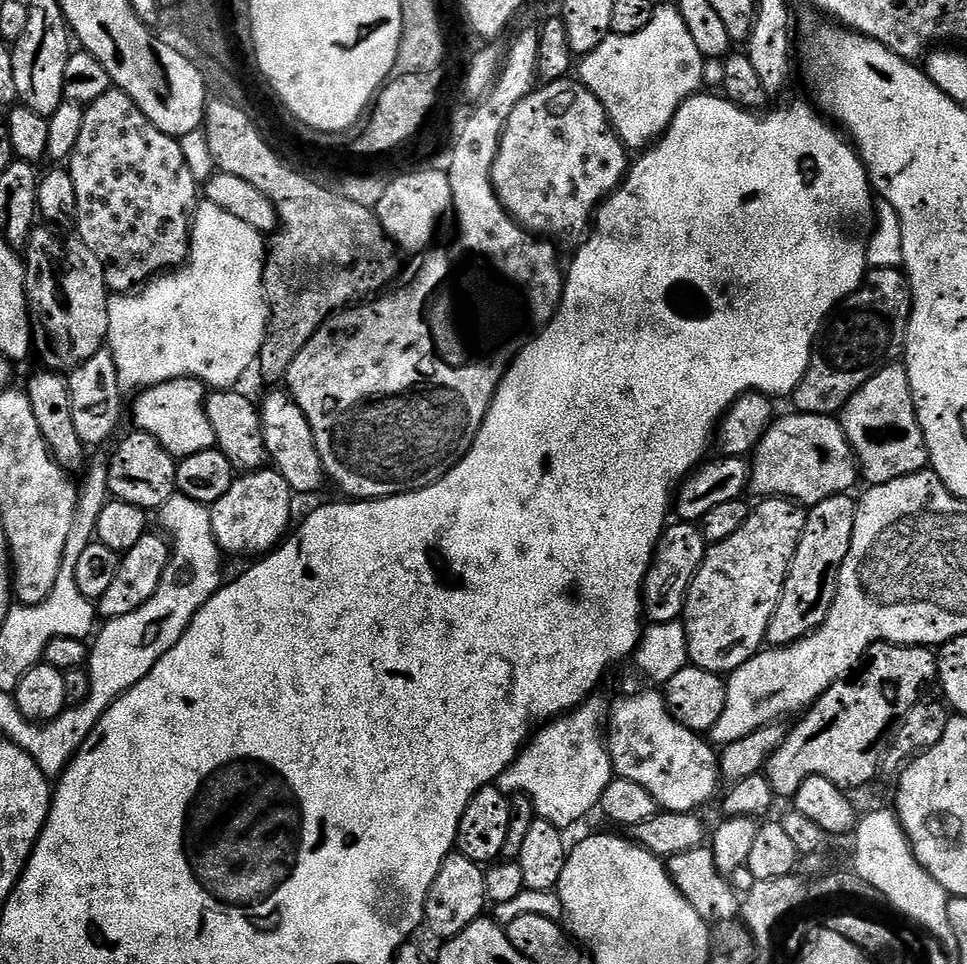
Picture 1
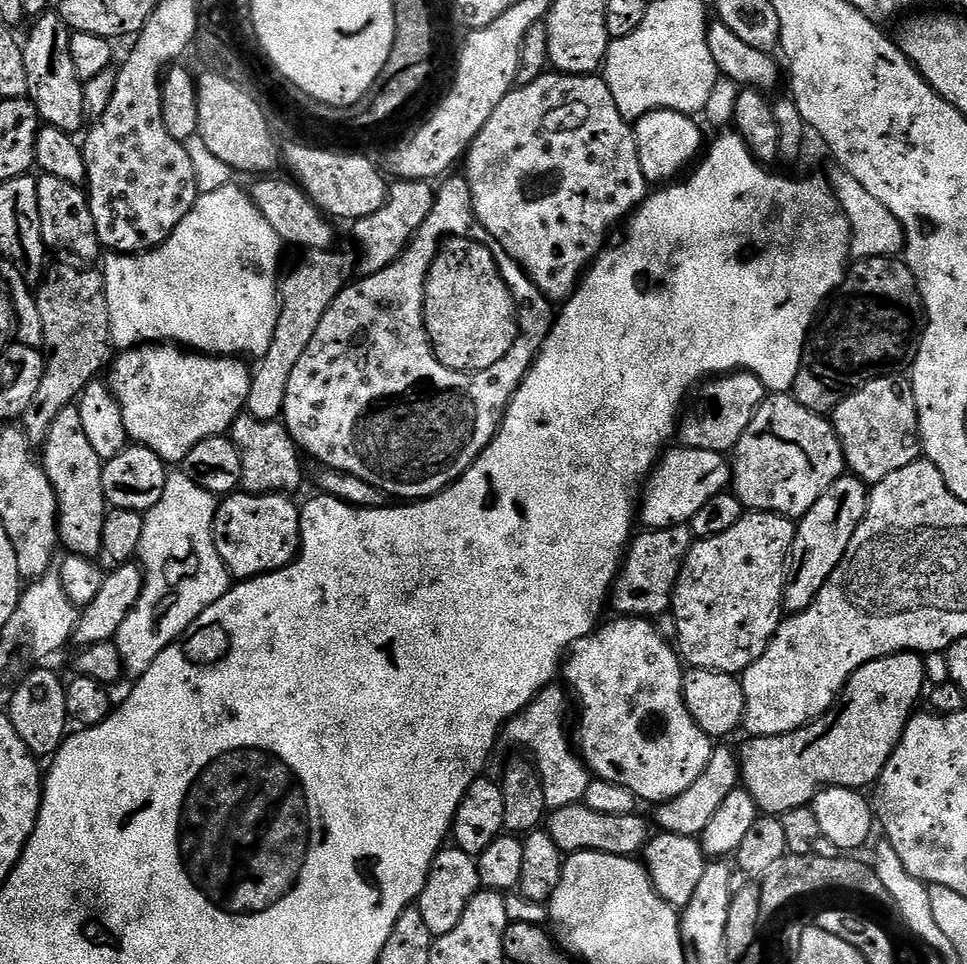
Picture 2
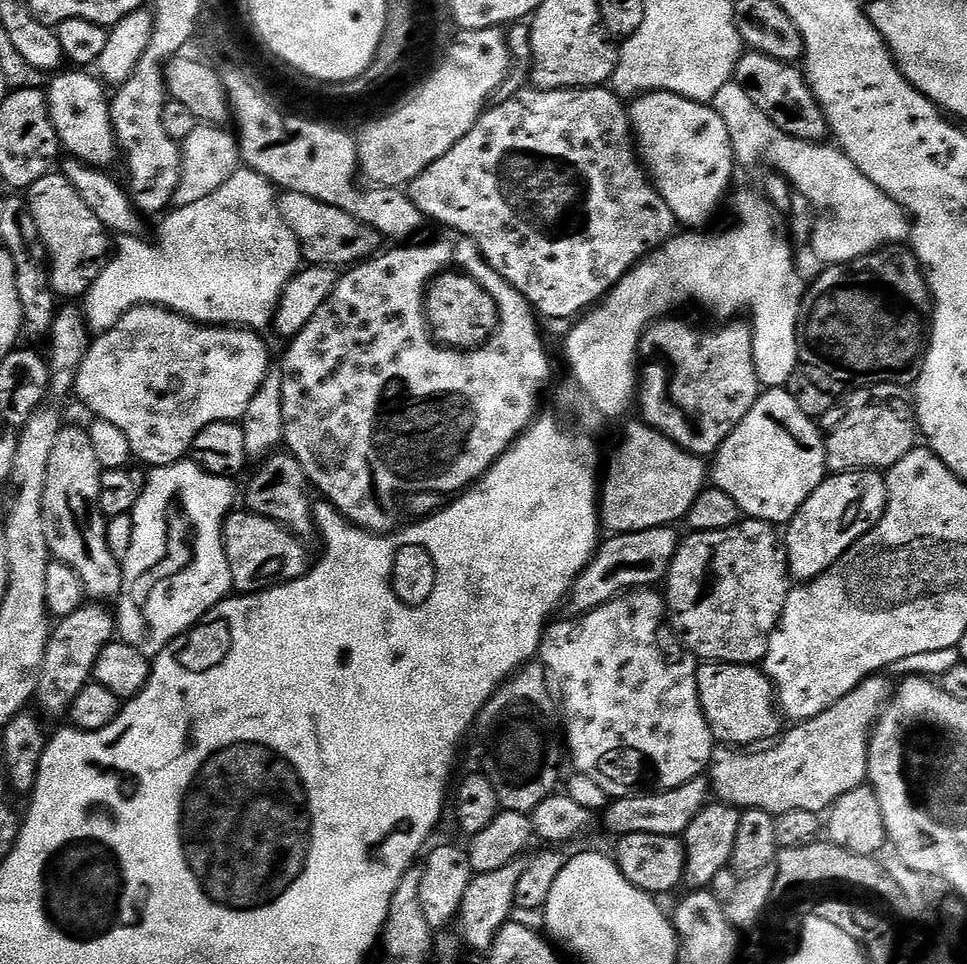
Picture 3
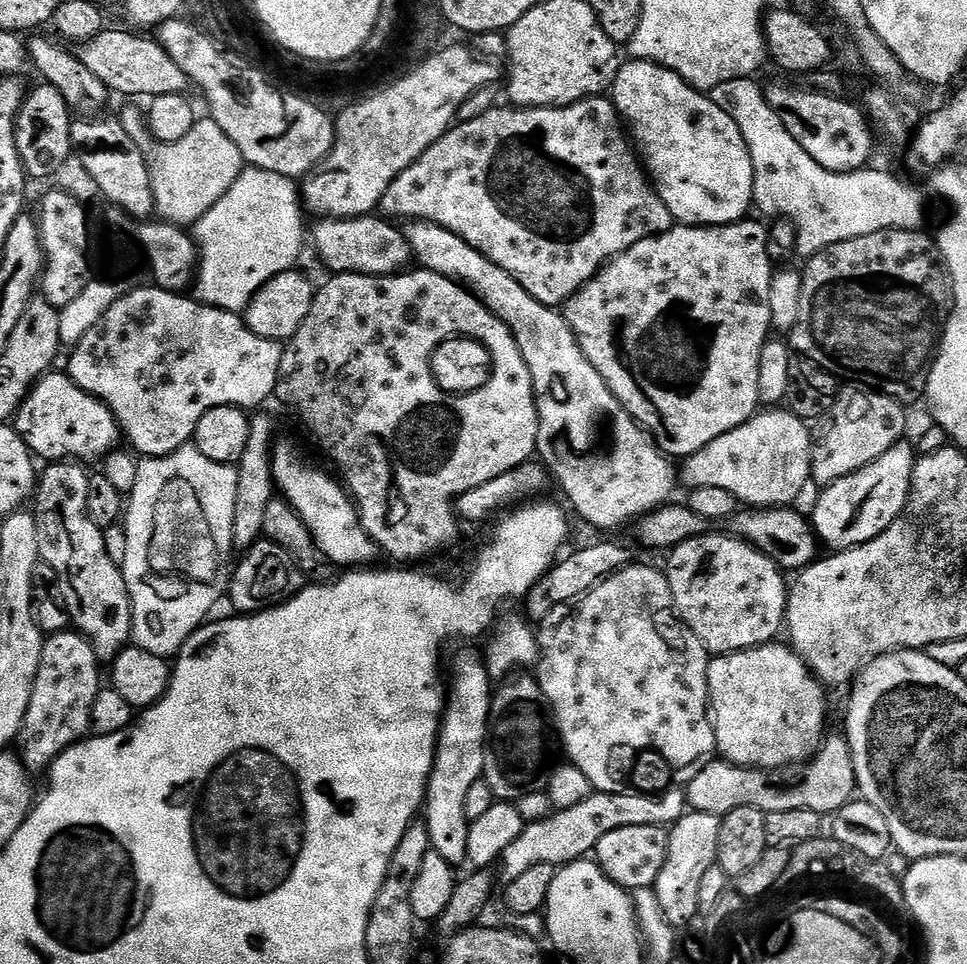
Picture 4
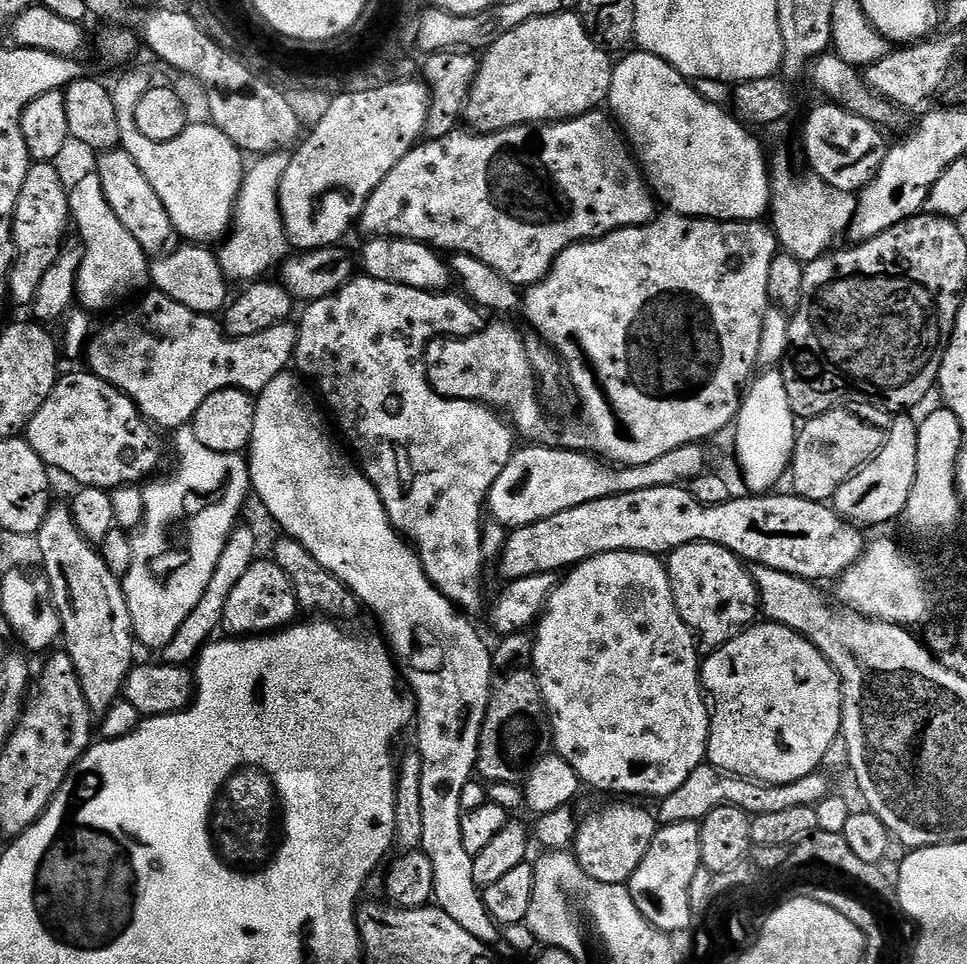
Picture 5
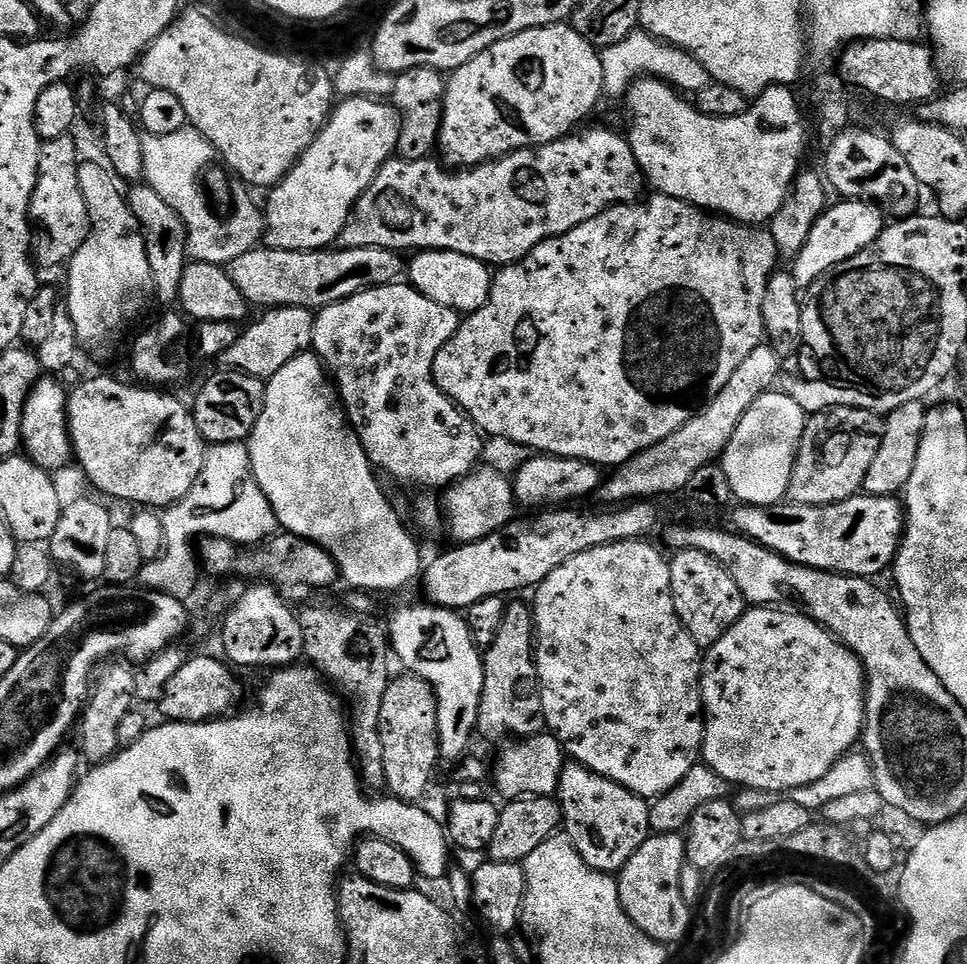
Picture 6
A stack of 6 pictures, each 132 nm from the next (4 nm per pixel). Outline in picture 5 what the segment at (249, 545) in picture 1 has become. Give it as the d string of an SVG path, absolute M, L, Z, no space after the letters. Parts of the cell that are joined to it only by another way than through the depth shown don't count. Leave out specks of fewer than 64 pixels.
M258 558L226 598L223 631L232 638L262 636L289 627L297 619L298 605L290 578L271 558Z

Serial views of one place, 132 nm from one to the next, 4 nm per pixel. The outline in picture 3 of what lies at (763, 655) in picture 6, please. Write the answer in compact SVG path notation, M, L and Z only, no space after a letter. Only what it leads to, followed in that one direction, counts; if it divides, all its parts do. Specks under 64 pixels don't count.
M704 662L697 667L696 677L700 705L713 737L719 743L729 746L760 746L775 741L781 735L782 712L767 672L751 664Z

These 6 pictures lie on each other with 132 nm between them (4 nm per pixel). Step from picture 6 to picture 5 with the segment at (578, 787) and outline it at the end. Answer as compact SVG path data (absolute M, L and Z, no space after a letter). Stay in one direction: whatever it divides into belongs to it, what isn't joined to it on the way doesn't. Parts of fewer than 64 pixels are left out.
M635 803L608 804L597 812L579 821L574 841L574 855L587 874L589 880L597 880L603 884L627 885L628 879L642 866L642 858L646 858L646 850L650 850L650 842L654 842L658 820L644 808L635 808Z

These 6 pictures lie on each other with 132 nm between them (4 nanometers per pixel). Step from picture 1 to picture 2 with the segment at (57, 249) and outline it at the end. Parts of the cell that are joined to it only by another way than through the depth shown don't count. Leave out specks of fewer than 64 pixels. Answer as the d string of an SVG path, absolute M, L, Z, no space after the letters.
M53 263L39 285L40 290L38 288L35 293L44 327L44 373L22 417L24 433L33 446L43 445L46 434L50 434L50 422L54 422L58 410L76 404L81 390L105 371L110 360L110 322L104 297L104 277L92 266L71 263Z

